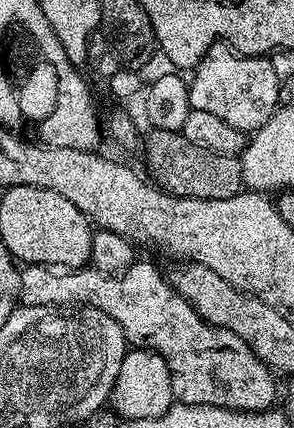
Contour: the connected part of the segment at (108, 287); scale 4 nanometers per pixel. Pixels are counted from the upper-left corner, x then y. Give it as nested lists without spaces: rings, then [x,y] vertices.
[[[136,261],[117,275],[106,275],[90,265],[74,269],[52,269],[45,263],[28,263],[19,272],[19,290],[17,299],[24,307],[92,307],[109,313],[125,333],[128,344],[135,349],[156,351],[165,357],[173,381],[173,393],[180,403],[189,405],[209,405],[224,407],[234,411],[269,411],[276,406],[275,379],[270,367],[262,363],[228,327],[214,327],[201,318],[197,309],[185,301],[171,287],[166,278],[159,276],[159,271],[151,263]]]

